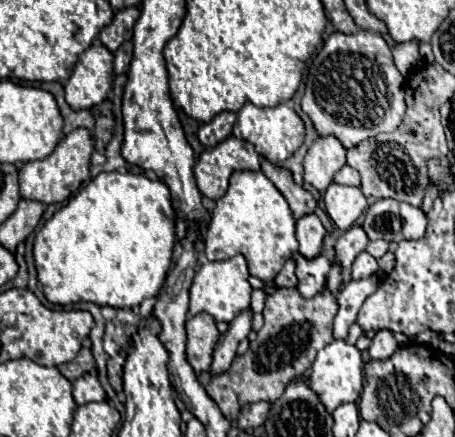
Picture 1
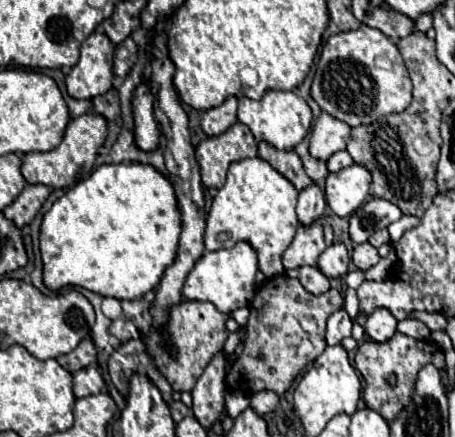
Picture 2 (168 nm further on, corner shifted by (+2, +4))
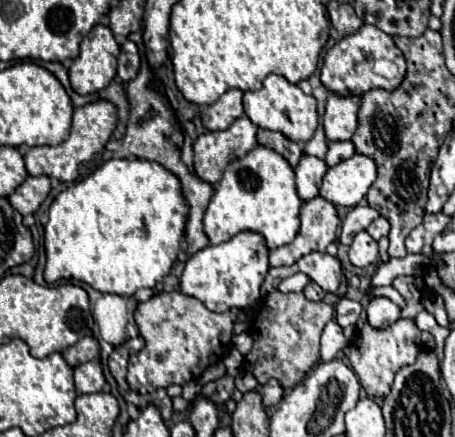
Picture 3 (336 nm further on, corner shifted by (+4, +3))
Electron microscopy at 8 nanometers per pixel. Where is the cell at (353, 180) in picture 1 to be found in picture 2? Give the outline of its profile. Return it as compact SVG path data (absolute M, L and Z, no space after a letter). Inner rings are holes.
M342 150L342 152L336 152L336 154L332 154L330 158L328 158L328 172L340 172L342 168L348 168L348 166L352 166L354 162L352 162L352 158L350 158L350 154L346 152L346 150Z

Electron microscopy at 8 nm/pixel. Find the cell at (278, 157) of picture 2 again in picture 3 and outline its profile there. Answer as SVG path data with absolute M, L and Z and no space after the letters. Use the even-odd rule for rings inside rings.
M258 129L256 137L258 137L260 145L276 149L280 155L284 155L288 159L288 163L292 167L296 167L300 155L302 155L302 147L296 141L290 141L286 135L282 135L278 131L270 131L270 129Z

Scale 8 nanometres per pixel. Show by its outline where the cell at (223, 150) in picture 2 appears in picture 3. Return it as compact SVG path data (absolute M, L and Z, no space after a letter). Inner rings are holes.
M238 117L224 131L206 131L194 141L194 171L200 179L216 185L222 171L234 159L244 157L254 149L258 127L246 117Z

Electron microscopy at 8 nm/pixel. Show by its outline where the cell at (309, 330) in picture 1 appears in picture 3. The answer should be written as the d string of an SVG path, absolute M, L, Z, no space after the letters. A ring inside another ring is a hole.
M272 293L260 305L254 323L252 337L254 347L246 355L244 371L250 371L260 385L268 379L278 379L284 387L294 387L320 359L320 333L324 325L334 317L334 307L324 301L308 301L304 293Z

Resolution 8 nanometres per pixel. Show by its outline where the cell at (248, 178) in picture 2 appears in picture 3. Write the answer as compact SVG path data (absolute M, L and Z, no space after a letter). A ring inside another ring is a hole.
M256 145L250 153L246 153L244 157L240 157L236 161L232 161L226 167L224 177L216 185L214 197L212 197L212 201L210 201L210 205L206 209L204 231L206 231L206 235L208 235L212 245L224 243L224 241L232 239L240 231L258 231L258 233L264 235L268 249L274 249L274 247L290 243L294 239L294 235L298 233L298 227L300 227L300 217L298 217L300 205L302 205L302 199L296 193L294 169L290 167L290 163L278 151L268 149L264 145Z

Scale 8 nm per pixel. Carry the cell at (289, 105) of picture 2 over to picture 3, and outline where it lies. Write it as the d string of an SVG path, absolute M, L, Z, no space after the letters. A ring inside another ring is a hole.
M268 75L260 89L246 91L244 93L244 113L250 117L252 123L264 129L280 131L292 141L310 141L318 127L318 111L316 111L316 99L312 95L306 95L298 85L292 85L282 75Z

